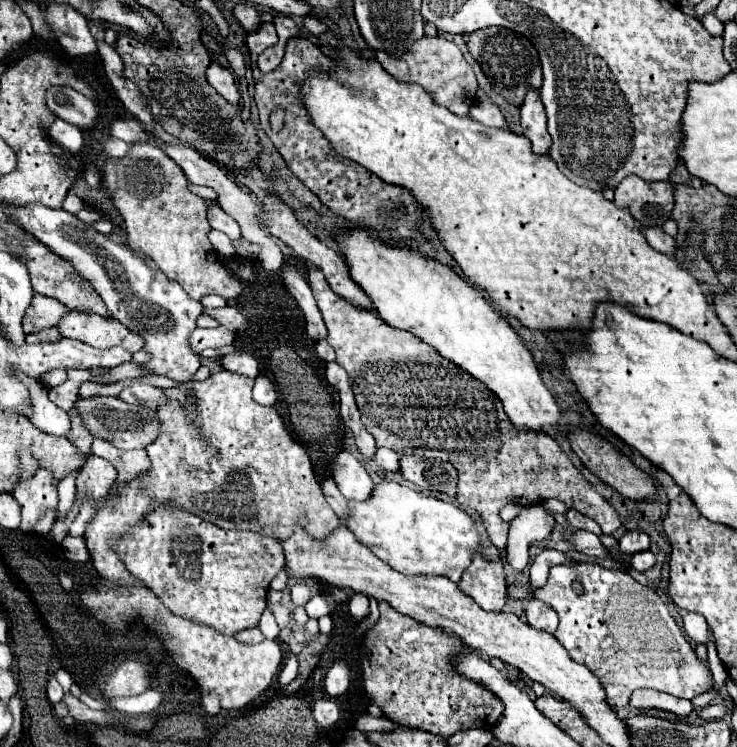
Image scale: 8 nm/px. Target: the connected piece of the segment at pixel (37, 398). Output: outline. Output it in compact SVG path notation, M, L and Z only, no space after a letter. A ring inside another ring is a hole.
M17 374L17 378L21 382L27 384L29 388L29 394L31 394L31 400L33 400L33 416L29 416L31 424L41 430L41 432L47 432L47 434L55 434L55 436L63 436L69 426L71 426L71 420L67 416L65 410L61 410L59 406L55 406L49 398L47 398L47 388L37 382L37 380L29 380L25 374Z

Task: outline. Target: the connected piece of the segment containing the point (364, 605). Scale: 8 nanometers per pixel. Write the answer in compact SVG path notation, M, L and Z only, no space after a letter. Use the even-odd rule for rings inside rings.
M355 594L349 602L349 612L355 620L363 620L369 616L369 600L365 594Z

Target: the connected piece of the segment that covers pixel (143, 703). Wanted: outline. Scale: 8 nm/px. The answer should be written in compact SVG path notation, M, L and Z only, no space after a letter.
M147 690L139 696L131 696L131 698L113 698L109 702L109 708L125 712L125 714L145 714L155 710L163 700L163 694L159 690Z

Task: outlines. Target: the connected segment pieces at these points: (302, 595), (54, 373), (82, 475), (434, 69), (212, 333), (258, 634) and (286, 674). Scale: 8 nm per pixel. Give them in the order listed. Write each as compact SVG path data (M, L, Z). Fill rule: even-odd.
M297 582L293 588L289 588L289 598L295 606L303 606L311 598L311 590L303 582Z
M54 369L48 372L43 378L42 382L47 388L51 389L64 383L67 380L67 372L61 369ZM46 379L46 383L45 383Z
M91 454L78 473L76 489L85 490L89 496L101 500L109 486L115 482L115 478L117 478L115 468L107 460Z
M423 36L415 40L415 44L401 56L389 56L387 52L377 50L375 58L395 80L421 84L437 104L449 108L457 116L467 116L469 108L475 104L475 94L477 94L475 72L463 58L463 52L453 42L441 36Z
M223 326L215 328L215 330L205 330L205 328L195 328L189 336L189 348L199 354L205 348L221 348L221 346L229 346L233 344L235 334L231 330L225 330Z
M259 628L241 630L241 632L235 634L235 638L237 638L239 642L245 642L245 644L257 644L257 642L263 642L263 640L265 640L265 636L263 636L263 632L261 632Z
M289 656L289 660L285 662L281 674L279 674L279 688L285 688L289 682L293 682L297 676L297 658Z

